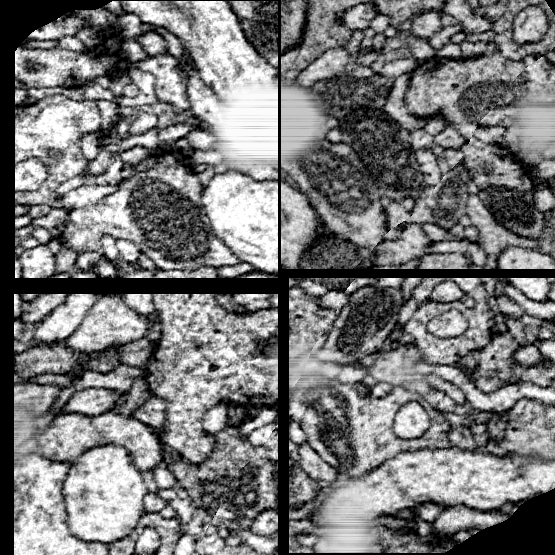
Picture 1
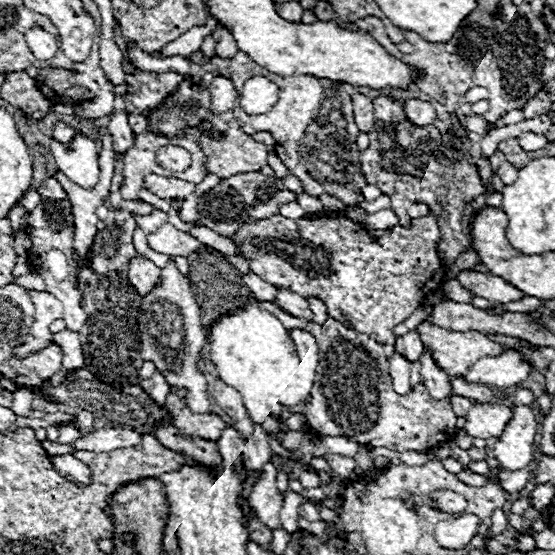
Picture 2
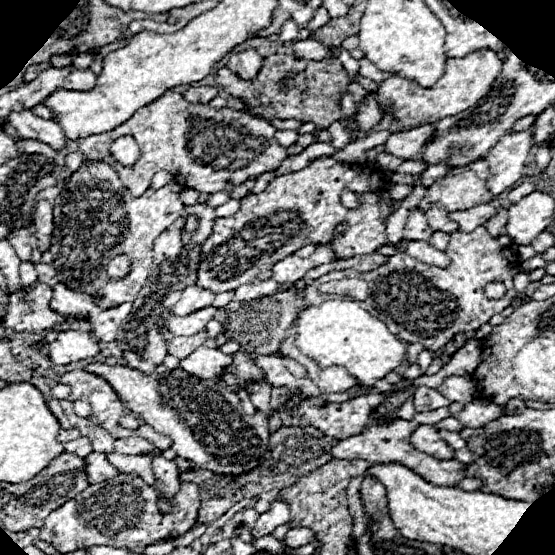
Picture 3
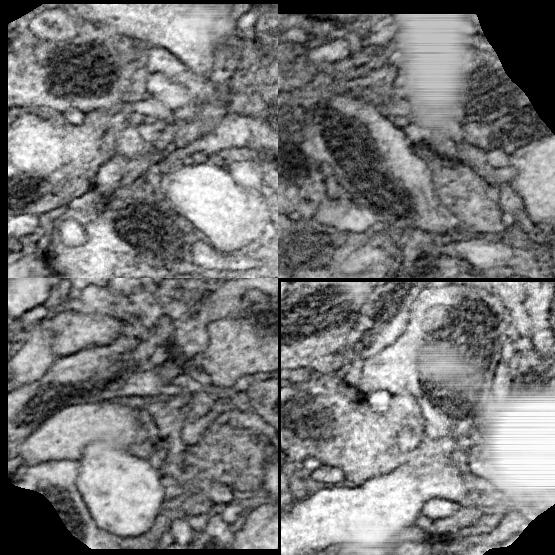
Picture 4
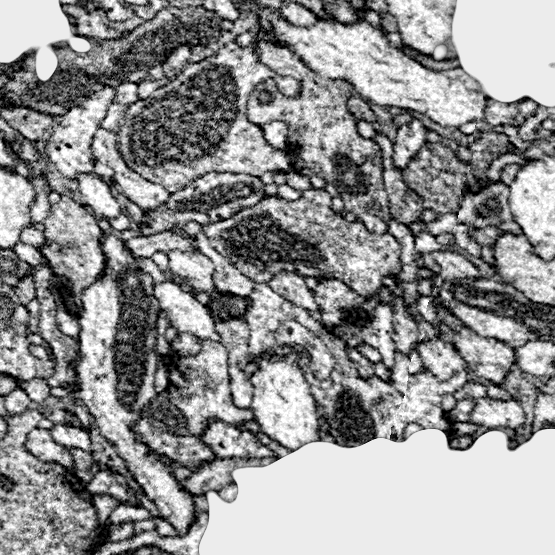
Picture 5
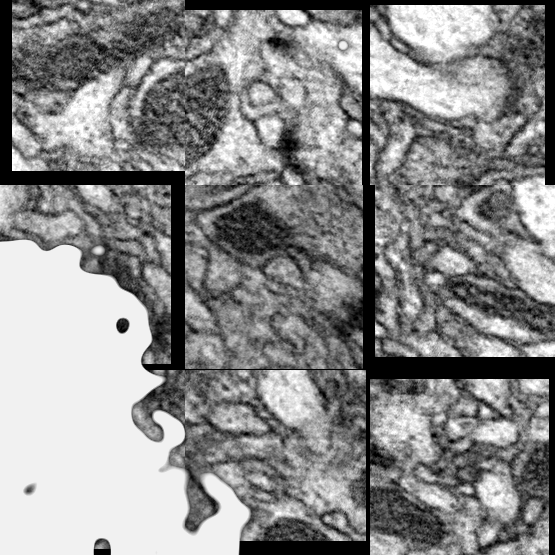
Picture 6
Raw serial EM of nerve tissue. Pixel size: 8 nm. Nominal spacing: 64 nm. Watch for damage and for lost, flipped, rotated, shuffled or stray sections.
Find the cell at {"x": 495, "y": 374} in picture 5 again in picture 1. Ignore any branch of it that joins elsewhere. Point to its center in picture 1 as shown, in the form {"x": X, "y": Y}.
{"x": 111, "y": 320}

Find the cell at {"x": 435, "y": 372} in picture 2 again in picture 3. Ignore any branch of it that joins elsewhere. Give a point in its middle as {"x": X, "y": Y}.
{"x": 438, "y": 219}

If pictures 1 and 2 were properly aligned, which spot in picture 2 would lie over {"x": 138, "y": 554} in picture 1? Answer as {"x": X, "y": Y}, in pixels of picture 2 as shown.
{"x": 546, "y": 136}

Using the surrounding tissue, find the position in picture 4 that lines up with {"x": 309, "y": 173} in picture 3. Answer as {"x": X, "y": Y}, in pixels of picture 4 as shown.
{"x": 237, "y": 369}

